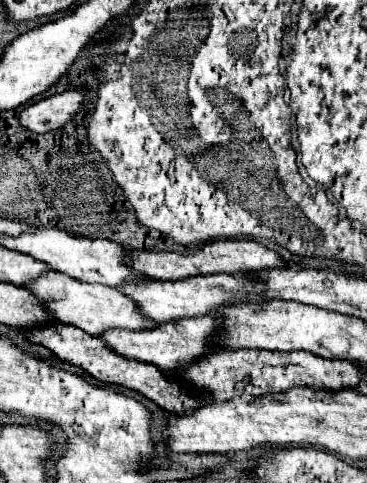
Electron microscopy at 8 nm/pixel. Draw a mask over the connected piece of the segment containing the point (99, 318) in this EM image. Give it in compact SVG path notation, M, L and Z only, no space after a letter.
M53 271L45 273L43 277L29 283L27 287L47 305L47 309L53 313L53 317L59 323L75 325L83 331L89 331L89 335L95 335L95 337L99 337L101 331L109 331L113 327L131 329L131 331L137 331L141 327L157 327L157 321L145 319L141 311L137 311L137 303L133 303L129 295L113 287L81 283L77 279L71 279L63 273L53 273Z

